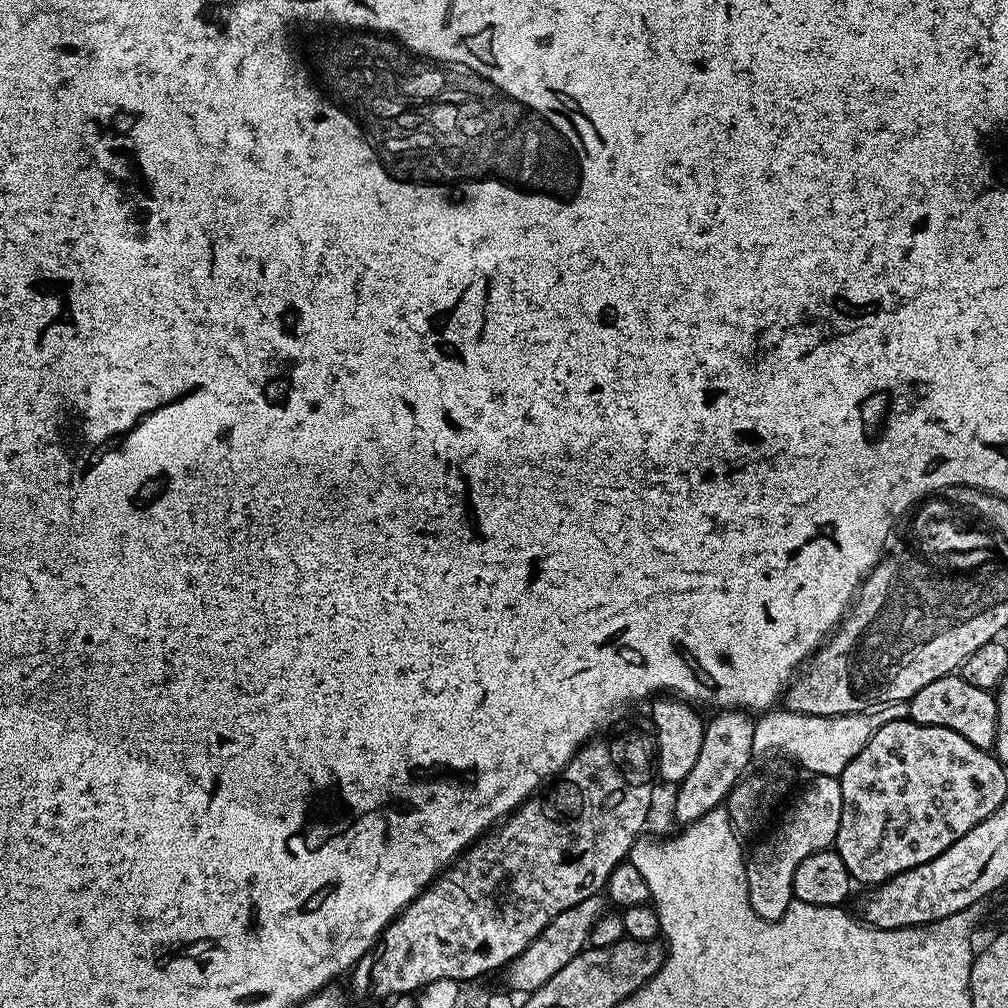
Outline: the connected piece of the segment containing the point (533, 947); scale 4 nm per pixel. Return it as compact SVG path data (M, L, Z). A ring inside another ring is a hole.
M603 895L591 896L586 898L586 902L578 902L578 906L570 906L570 910L562 910L562 914L558 914L558 918L554 918L550 926L546 926L543 934L534 938L534 942L530 942L530 946L526 946L526 950L522 950L522 954L518 954L518 958L514 958L503 969L502 975L508 979L509 986L513 988L511 991L527 994L550 982L550 978L554 978L554 974L558 974L558 970L562 970L562 966L570 962L570 958L589 947L590 930L605 911L606 900Z

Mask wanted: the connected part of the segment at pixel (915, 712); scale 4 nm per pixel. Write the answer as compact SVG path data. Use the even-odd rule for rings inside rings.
M958 674L938 678L938 682L930 682L930 686L922 686L918 694L907 701L907 719L922 726L942 726L946 730L954 730L966 738L966 742L974 742L974 746L985 750L995 749L996 727L996 698L992 692L978 690L978 686L970 686Z

